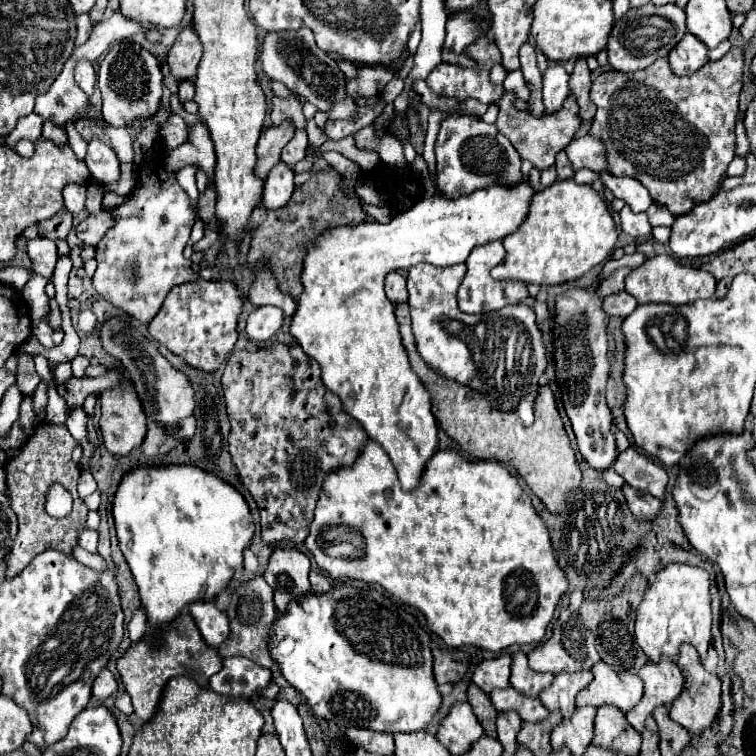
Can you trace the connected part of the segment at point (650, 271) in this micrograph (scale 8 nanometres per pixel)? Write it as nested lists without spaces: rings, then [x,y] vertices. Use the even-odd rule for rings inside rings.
[[[653,256],[643,266],[631,270],[631,274],[625,278],[625,292],[635,296],[639,304],[647,302],[661,302],[661,304],[689,304],[695,300],[707,300],[715,296],[715,278],[697,268],[689,268],[683,264],[677,264],[671,256]]]

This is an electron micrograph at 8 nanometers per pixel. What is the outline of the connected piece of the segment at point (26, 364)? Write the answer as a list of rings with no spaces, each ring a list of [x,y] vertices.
[[[19,352],[17,354],[17,386],[19,386],[19,390],[25,396],[31,396],[39,382],[41,382],[41,378],[35,372],[33,356],[27,352]]]

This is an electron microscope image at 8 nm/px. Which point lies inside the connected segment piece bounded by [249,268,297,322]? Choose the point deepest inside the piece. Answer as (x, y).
(264, 291)

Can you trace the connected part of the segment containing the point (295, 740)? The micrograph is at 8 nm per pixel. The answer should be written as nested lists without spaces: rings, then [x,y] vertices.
[[[279,700],[275,702],[271,714],[285,754],[305,754],[305,750],[309,750],[309,742],[305,740],[305,728],[297,710],[289,702]]]

